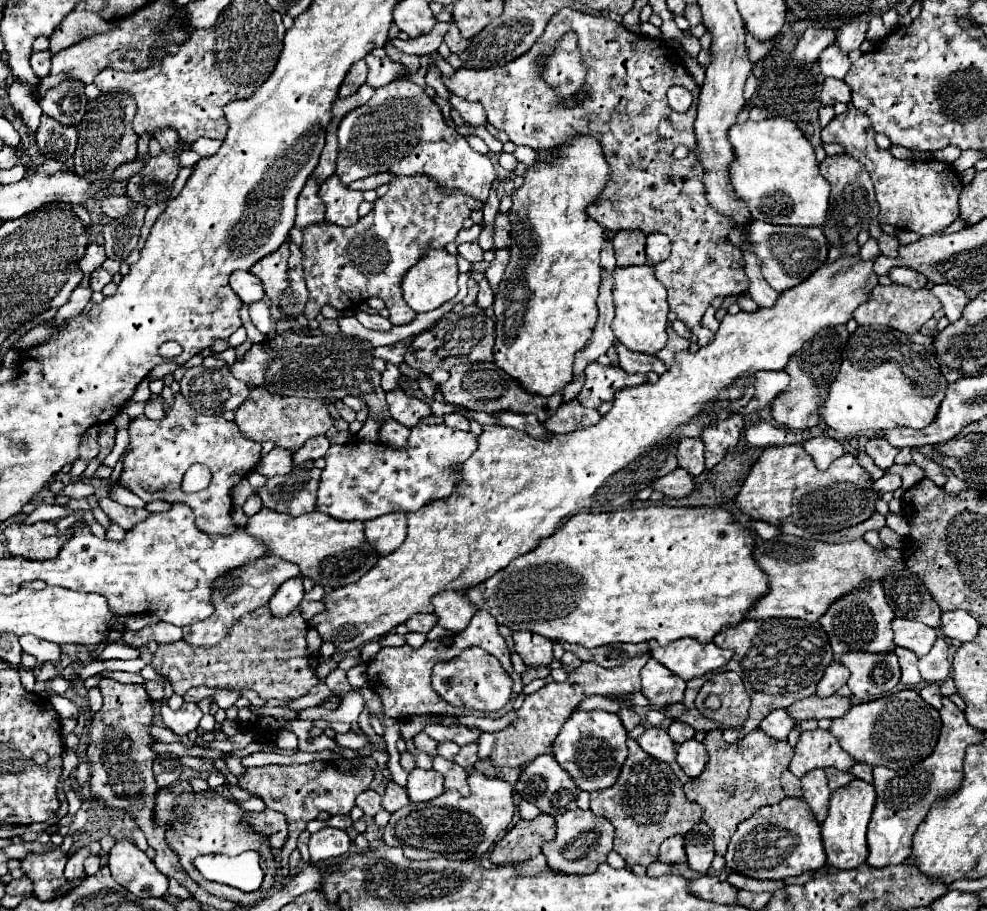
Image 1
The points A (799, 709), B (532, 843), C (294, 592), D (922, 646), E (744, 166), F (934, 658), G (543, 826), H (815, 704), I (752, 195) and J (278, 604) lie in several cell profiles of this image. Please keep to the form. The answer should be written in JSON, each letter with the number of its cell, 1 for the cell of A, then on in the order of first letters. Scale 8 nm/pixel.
{"A":1,"B":2,"C":3,"D":4,"E":5,"F":6,"G":2,"H":1,"I":5,"J":3}

